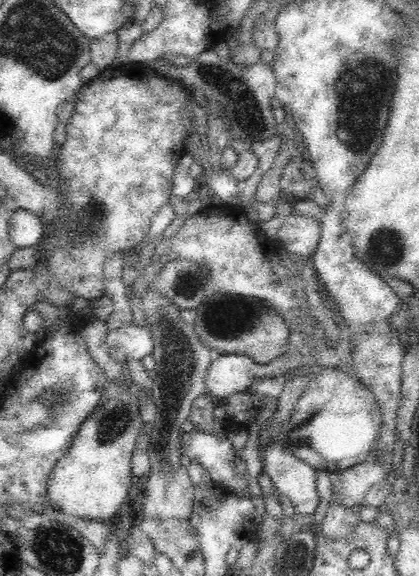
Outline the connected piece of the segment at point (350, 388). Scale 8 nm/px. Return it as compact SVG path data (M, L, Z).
M328 368L314 375L296 403L294 413L283 424L277 441L288 453L313 469L342 472L364 463L380 435L382 414L376 396L341 369Z

